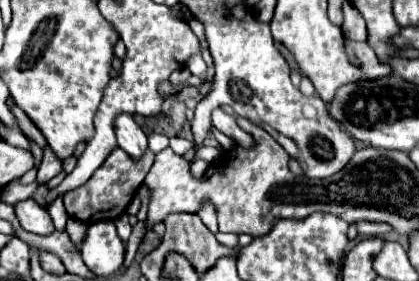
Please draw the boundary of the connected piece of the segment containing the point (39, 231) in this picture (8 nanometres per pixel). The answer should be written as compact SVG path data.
M26 199L16 203L16 215L20 219L20 225L36 235L50 235L54 233L54 223L48 211L38 205L34 199Z

